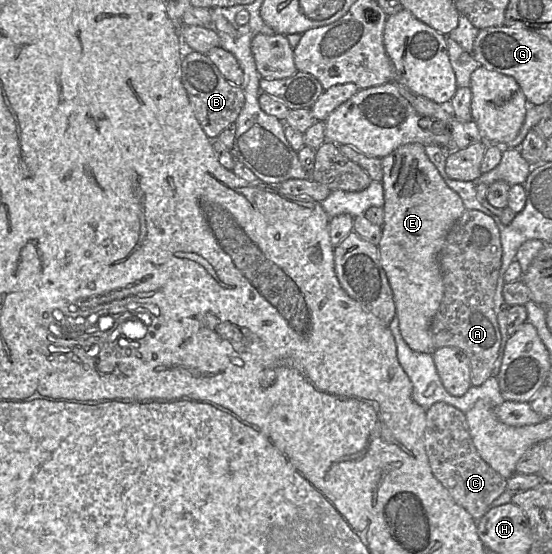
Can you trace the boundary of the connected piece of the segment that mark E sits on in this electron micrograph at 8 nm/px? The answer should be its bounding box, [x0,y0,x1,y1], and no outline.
[377,144,466,354]

